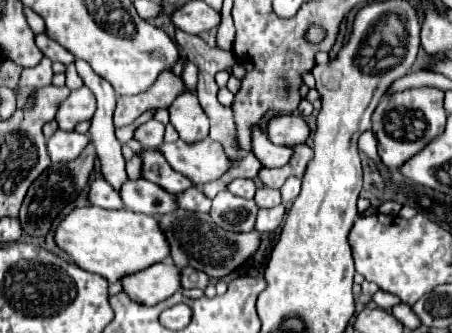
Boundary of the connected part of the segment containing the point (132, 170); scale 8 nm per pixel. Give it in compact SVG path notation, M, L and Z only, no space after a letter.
M134 155L128 163L126 163L126 171L130 179L142 179L142 159L138 155Z

